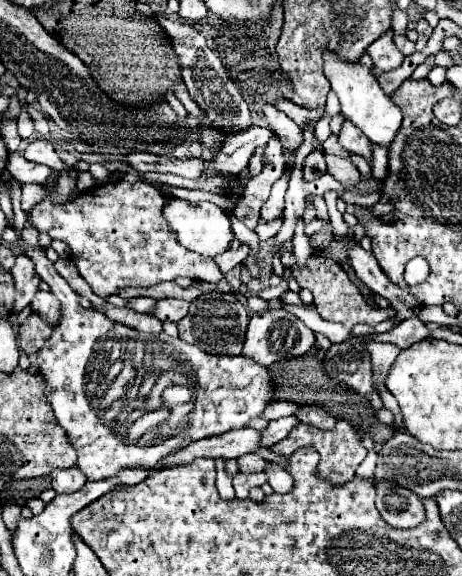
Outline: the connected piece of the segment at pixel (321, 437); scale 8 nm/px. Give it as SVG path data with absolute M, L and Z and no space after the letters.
M338 421L338 425L332 431L320 431L316 427L304 425L300 423L298 429L294 429L294 433L290 433L290 437L286 437L286 441L280 441L276 445L272 445L272 451L278 455L278 463L282 465L284 459L294 453L298 447L314 447L320 453L320 475L330 481L330 483L346 483L350 481L350 477L354 477L358 465L364 461L364 457L368 455L368 451L362 447L356 429L348 423L348 421Z

